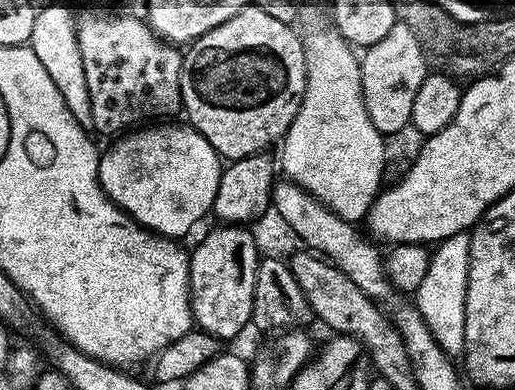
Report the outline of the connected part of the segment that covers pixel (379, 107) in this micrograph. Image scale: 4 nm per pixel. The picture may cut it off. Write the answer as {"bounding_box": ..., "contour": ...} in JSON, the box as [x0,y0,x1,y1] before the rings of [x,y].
{"bounding_box":[353,18,422,134],"contour":[[[399,18],[386,20],[383,30],[375,38],[356,49],[353,69],[359,94],[371,126],[375,126],[378,132],[388,134],[408,121],[407,106],[411,106],[411,92],[415,90],[422,67],[419,46],[411,30]]]}

